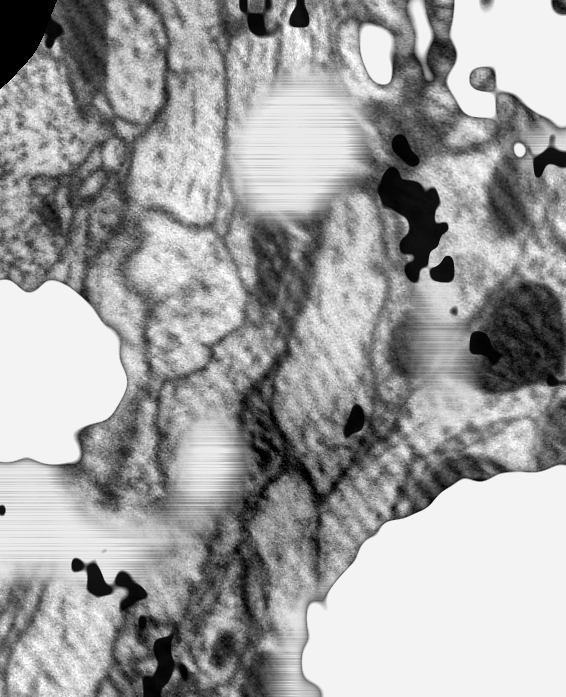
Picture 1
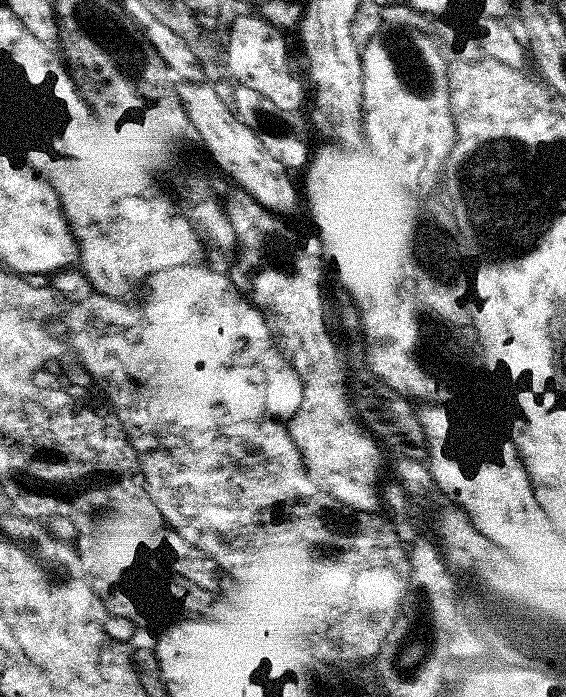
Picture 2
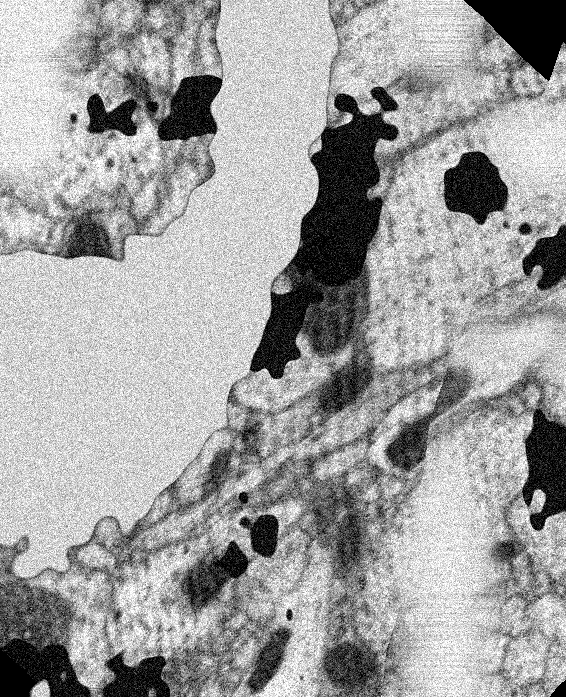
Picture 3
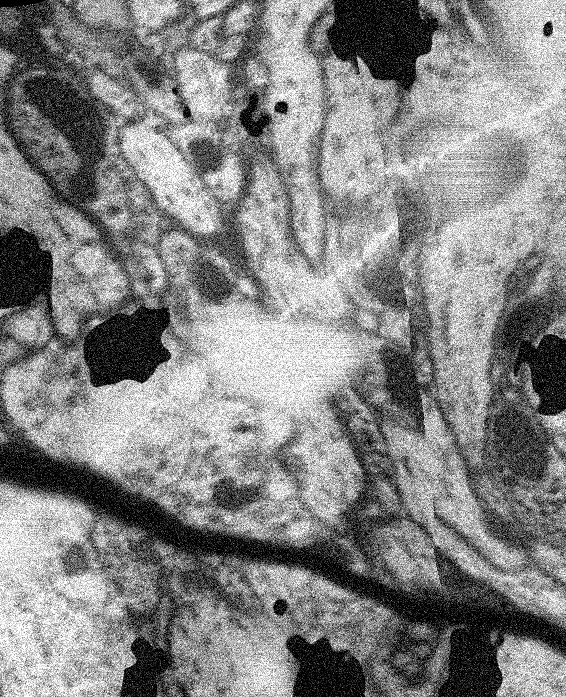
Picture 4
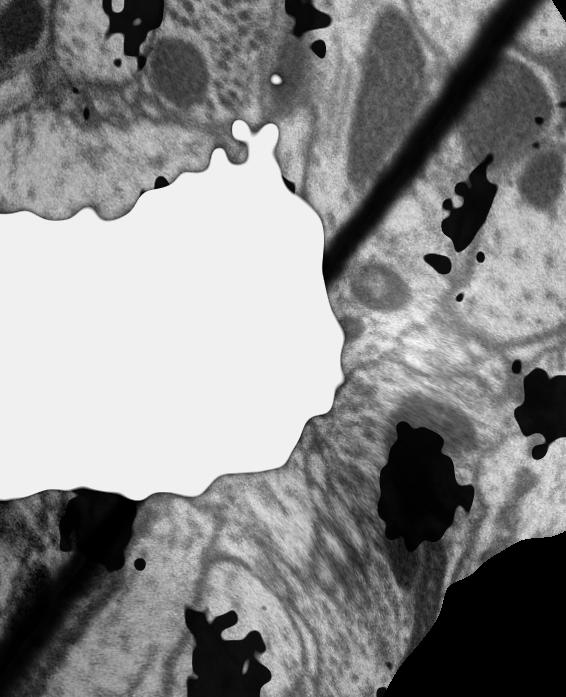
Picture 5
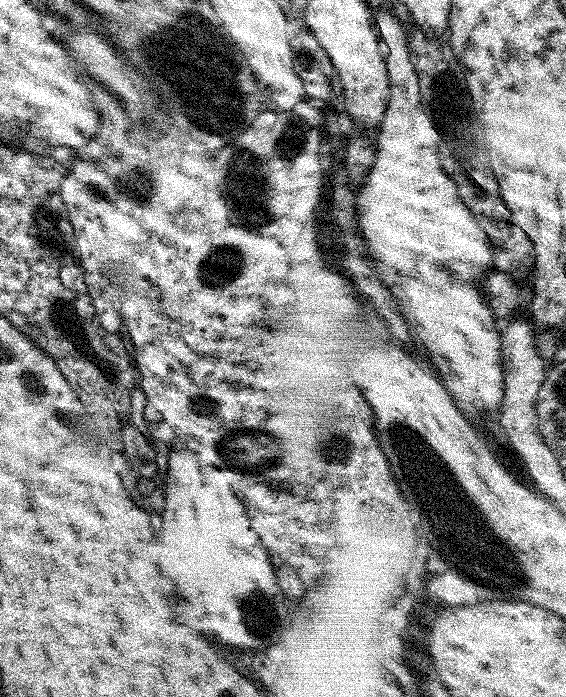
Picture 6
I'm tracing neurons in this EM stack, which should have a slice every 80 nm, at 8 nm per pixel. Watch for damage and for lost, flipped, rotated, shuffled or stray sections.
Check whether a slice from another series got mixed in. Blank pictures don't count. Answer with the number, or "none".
3

